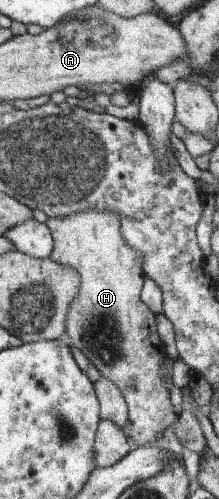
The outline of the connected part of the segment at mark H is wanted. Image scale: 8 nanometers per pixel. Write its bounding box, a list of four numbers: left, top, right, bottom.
[46,210,176,449]

